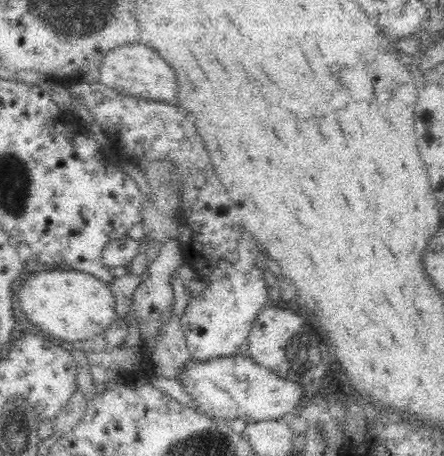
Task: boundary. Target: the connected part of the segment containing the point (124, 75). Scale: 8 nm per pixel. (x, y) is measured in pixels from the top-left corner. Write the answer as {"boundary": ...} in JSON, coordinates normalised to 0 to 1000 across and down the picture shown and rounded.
{"boundary":[[[284,96],[270,105],[257,105],[230,129],[223,149],[223,180],[243,193],[266,200],[288,219],[302,221],[363,221],[385,226],[401,206],[401,184],[392,175],[392,154],[338,105],[315,96]]]}

